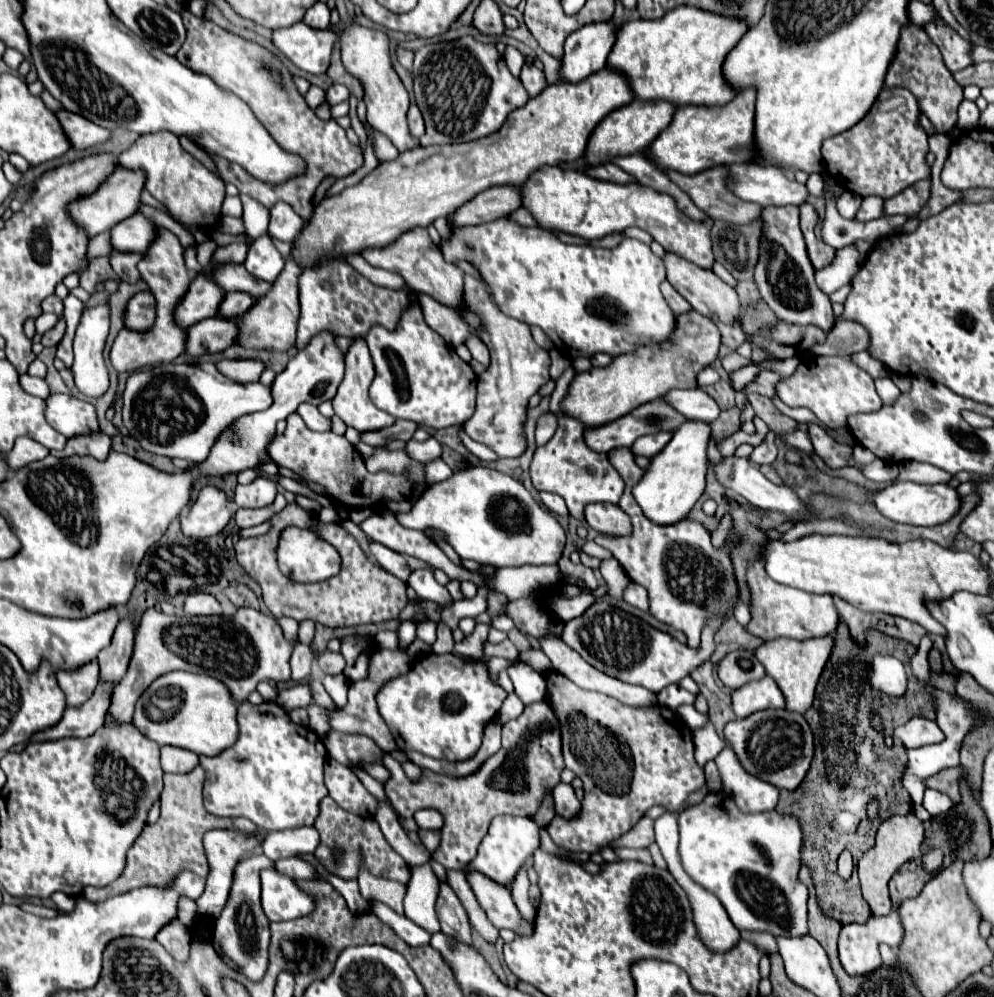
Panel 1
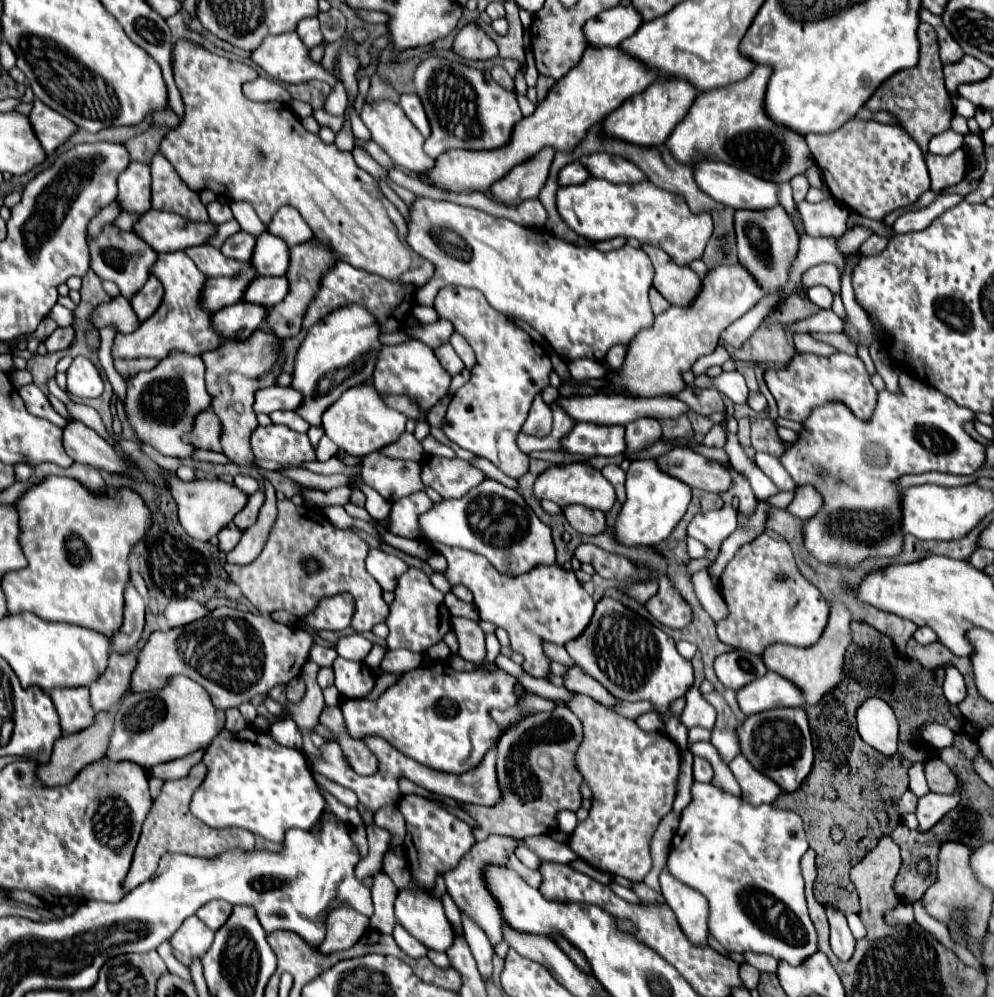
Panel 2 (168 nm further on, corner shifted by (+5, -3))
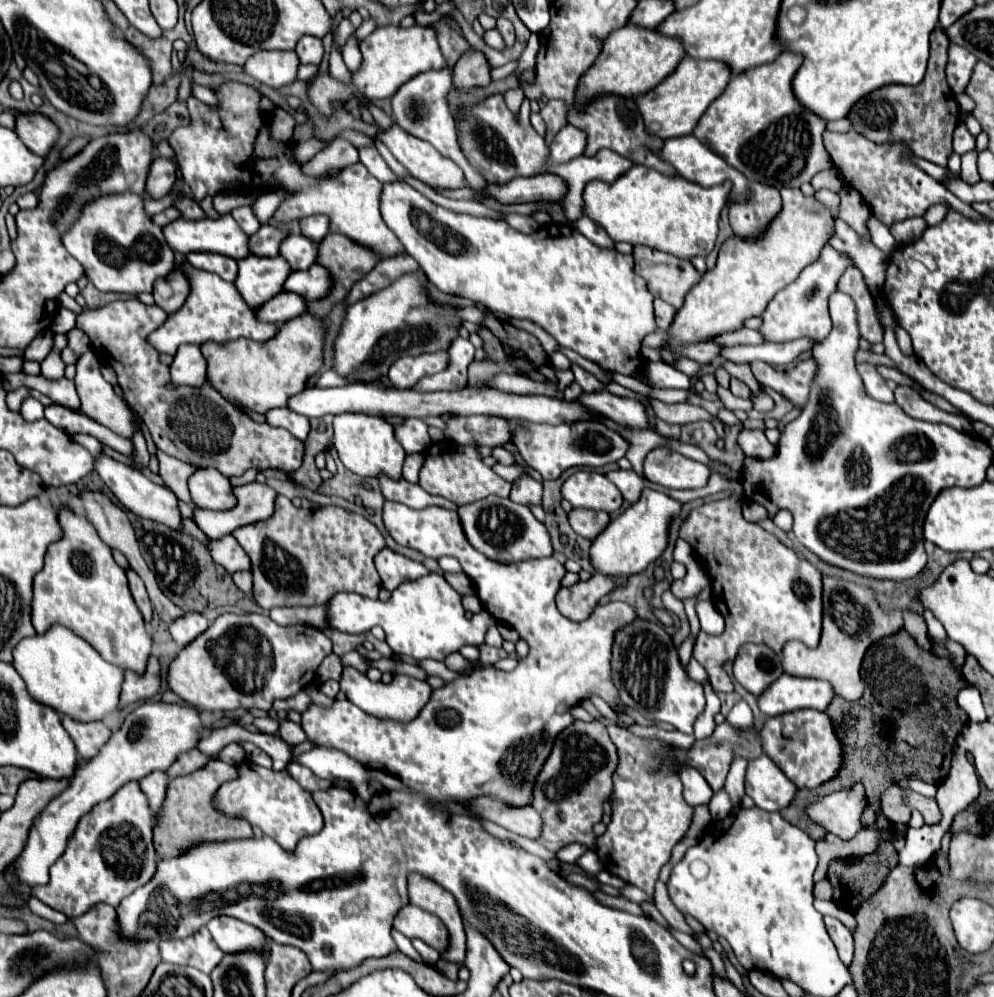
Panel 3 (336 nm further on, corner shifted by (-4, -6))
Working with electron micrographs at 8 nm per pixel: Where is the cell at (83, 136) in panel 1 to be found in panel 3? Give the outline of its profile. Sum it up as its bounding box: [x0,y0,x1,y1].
[16,113,60,157]

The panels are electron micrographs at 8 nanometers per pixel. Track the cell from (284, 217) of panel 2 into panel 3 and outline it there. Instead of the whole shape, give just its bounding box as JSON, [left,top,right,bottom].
[300,215,328,243]

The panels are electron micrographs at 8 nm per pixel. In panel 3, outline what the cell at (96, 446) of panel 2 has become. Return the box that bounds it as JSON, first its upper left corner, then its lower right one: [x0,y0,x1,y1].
[94,453,180,529]

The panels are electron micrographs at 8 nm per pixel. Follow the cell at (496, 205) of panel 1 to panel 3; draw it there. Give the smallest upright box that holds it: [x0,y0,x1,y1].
[550,125,586,163]

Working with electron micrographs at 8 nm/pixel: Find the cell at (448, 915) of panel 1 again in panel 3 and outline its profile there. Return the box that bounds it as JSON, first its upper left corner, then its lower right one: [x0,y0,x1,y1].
[436,959,460,981]

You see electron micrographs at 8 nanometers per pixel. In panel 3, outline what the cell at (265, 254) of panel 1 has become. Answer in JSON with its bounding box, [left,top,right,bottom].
[280,235,316,271]

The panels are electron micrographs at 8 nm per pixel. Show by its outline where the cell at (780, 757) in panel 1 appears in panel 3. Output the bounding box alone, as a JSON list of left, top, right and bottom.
[760,709,842,789]

